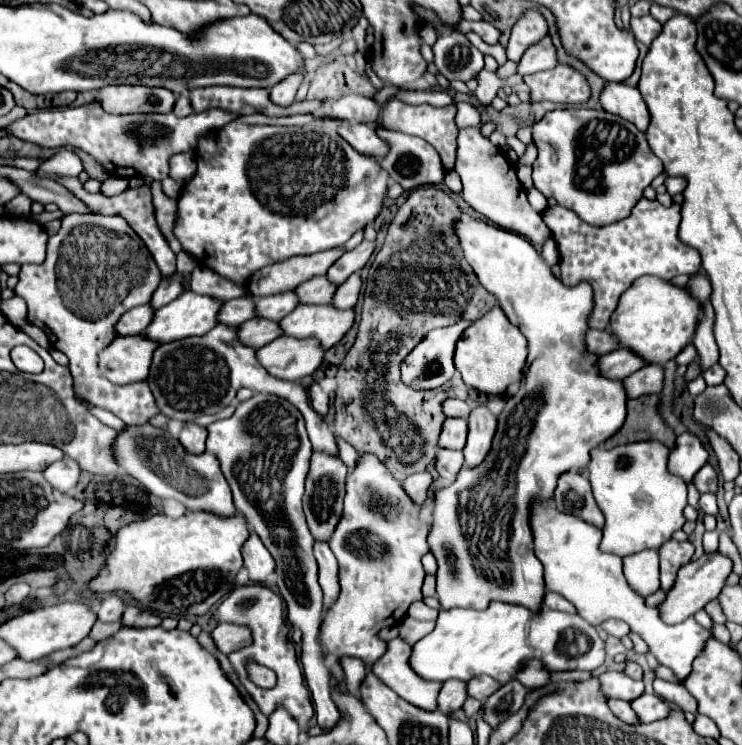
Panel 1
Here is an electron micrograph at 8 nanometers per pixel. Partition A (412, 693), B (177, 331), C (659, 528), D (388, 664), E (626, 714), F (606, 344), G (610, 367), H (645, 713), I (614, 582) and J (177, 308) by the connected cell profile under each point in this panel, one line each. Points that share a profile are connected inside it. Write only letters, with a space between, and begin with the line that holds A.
A D
B J
C
E
F
G
H
I

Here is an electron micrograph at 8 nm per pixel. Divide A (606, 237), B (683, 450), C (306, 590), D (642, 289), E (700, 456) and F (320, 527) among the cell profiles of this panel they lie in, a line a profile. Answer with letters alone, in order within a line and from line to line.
A
B E
C
D
F

